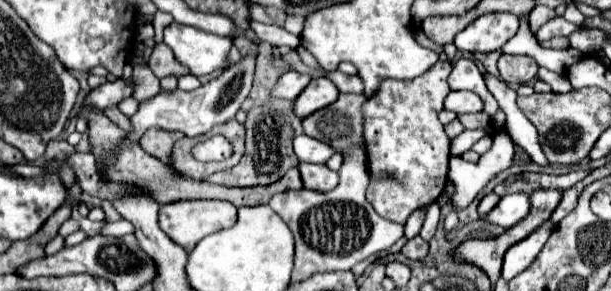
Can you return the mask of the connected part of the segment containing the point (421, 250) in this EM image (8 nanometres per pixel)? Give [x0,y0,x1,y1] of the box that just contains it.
[401,235,429,259]

